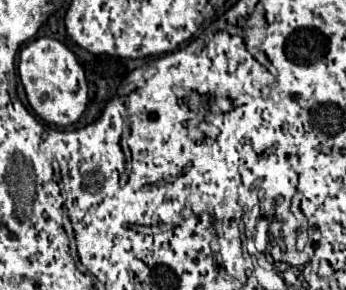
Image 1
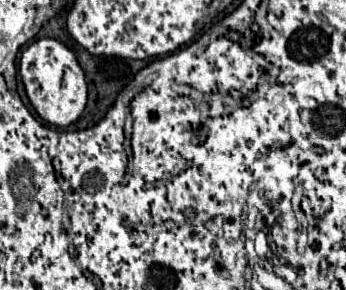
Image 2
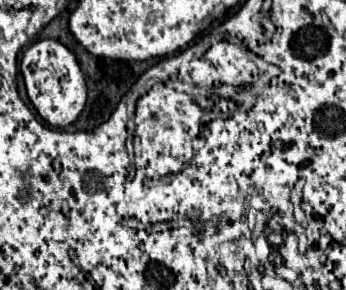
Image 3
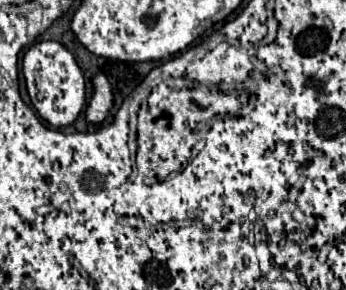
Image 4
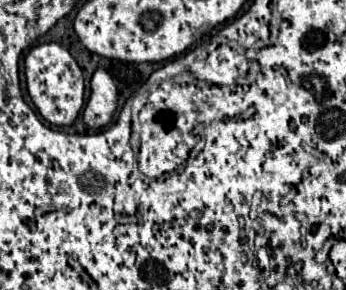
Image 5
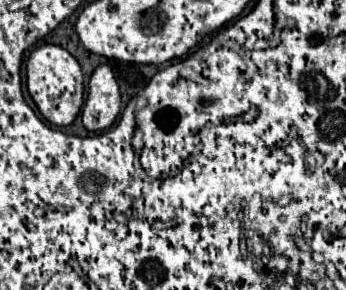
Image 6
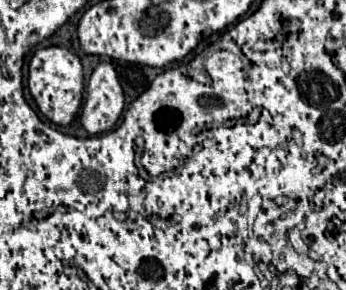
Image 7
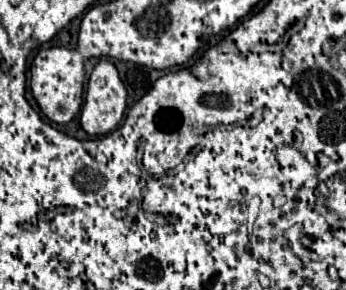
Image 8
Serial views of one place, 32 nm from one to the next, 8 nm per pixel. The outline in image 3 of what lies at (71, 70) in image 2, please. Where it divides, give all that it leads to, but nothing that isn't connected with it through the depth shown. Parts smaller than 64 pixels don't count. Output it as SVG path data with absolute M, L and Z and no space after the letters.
M38 40L22 54L20 72L35 111L48 124L64 128L72 124L86 107L86 80L76 56L58 40Z

